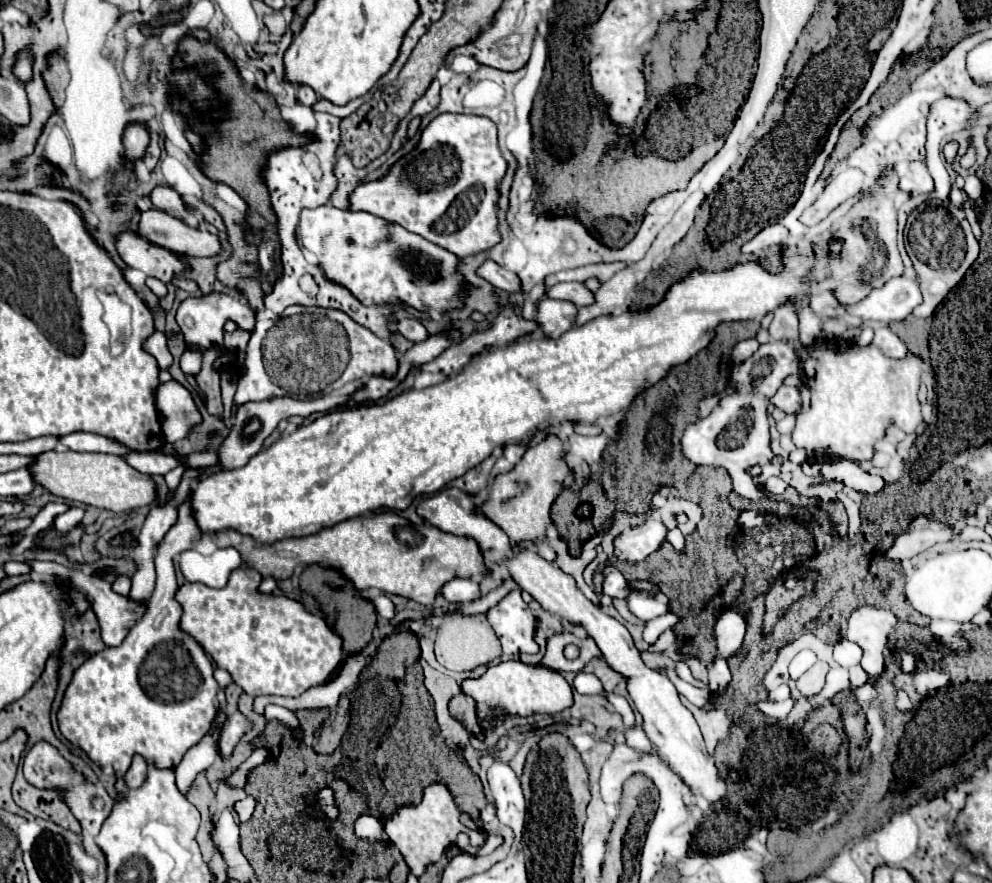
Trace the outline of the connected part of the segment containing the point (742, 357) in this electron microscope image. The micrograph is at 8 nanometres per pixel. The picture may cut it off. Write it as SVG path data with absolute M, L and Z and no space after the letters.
M746 339L746 341L740 341L740 343L736 343L734 345L734 349L732 349L732 359L734 361L746 361L756 349L758 349L758 341L756 339Z

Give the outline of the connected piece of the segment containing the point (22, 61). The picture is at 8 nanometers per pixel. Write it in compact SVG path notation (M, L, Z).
M20 55L18 57L18 63L14 67L14 75L20 79L20 81L28 81L32 77L32 67L30 67L30 57L28 55Z

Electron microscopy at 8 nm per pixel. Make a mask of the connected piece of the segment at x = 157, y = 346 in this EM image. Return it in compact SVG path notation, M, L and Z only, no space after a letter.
M154 331L146 343L144 343L144 351L148 351L150 355L154 355L154 359L158 361L160 369L168 369L172 365L172 355L168 351L168 345L166 345L166 335L160 333L160 331Z

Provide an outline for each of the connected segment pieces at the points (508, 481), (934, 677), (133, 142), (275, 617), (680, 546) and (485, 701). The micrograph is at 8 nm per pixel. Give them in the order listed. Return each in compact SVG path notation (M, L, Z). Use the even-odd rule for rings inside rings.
M550 433L542 443L528 447L514 469L494 478L488 499L476 507L476 513L484 513L484 517L508 533L512 545L538 543L546 537L546 529L552 525L550 507L562 491L562 481L568 475L568 465L564 459L566 453L562 445L564 441L558 435Z
M918 671L914 673L914 685L922 695L934 693L936 689L944 687L948 683L948 677L942 671Z
M140 123L128 125L124 133L124 149L126 149L128 159L142 159L146 145L148 145L146 129Z
M236 569L224 589L212 589L208 585L184 581L176 591L176 601L182 605L180 631L194 637L204 653L216 661L216 667L226 669L246 695L300 697L306 689L320 687L330 681L332 673L344 659L344 645L340 635L328 625L324 617L310 613L306 605L296 599L262 593L258 589L260 581L262 577L254 569Z
M674 527L674 529L668 529L668 541L678 549L678 552L683 552L685 549L685 537L682 534L682 531L678 529L678 527Z
M502 661L488 665L486 673L476 679L464 679L460 691L474 699L480 727L486 731L496 729L498 717L530 717L530 715L554 715L574 705L572 689L560 671L544 665L526 665L522 661Z

